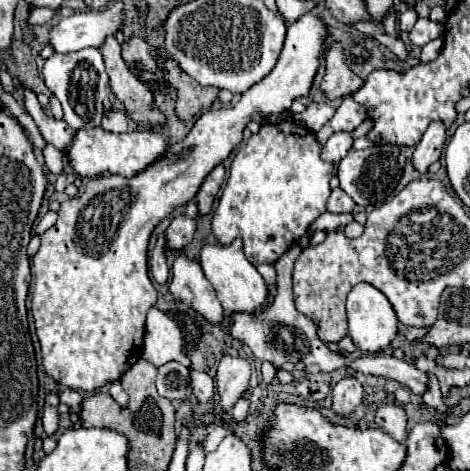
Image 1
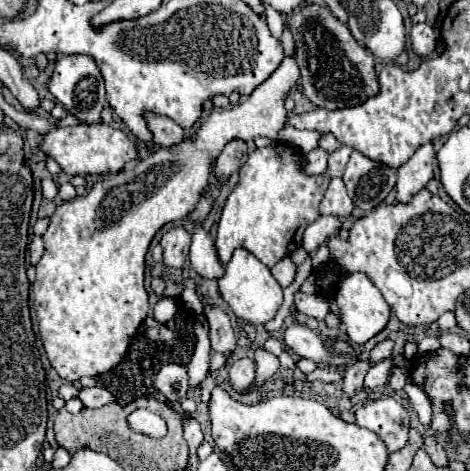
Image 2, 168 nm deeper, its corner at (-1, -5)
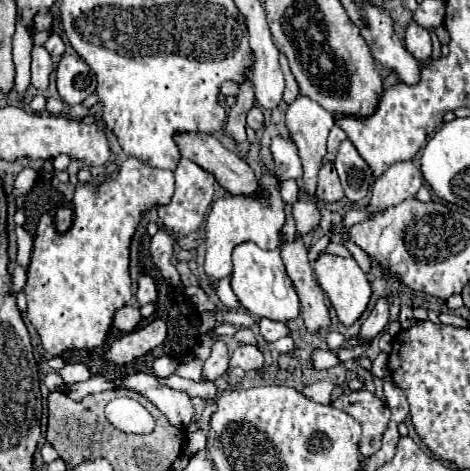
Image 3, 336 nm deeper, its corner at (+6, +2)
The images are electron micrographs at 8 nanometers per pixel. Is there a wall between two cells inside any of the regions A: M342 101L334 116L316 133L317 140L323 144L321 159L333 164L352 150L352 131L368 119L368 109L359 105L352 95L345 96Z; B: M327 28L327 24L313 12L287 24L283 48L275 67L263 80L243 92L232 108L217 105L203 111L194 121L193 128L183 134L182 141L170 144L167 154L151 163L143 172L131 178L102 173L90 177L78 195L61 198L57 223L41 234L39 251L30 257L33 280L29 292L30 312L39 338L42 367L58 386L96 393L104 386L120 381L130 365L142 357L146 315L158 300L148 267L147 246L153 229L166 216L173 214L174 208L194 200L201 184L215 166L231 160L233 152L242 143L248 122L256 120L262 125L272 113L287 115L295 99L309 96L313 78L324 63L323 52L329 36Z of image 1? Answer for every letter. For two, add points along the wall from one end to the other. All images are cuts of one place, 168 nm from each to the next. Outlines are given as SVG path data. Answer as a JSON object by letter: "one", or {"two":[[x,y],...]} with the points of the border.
{"A":{"two":[[351,131],[344,130],[333,133],[324,142],[324,145]]},"B":"one"}

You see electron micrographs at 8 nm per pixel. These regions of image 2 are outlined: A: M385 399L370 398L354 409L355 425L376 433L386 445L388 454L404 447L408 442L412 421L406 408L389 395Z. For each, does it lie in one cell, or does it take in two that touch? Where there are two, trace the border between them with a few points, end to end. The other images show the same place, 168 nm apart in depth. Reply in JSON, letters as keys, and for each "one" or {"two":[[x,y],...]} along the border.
{"A":"one"}

